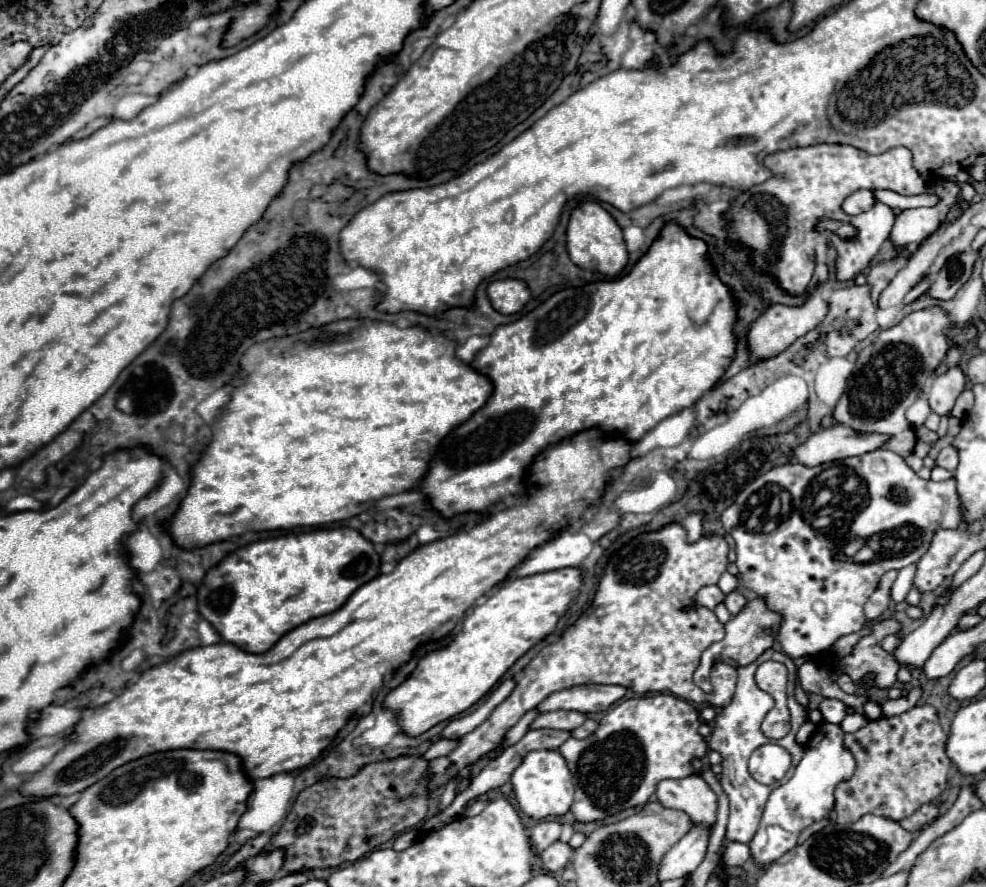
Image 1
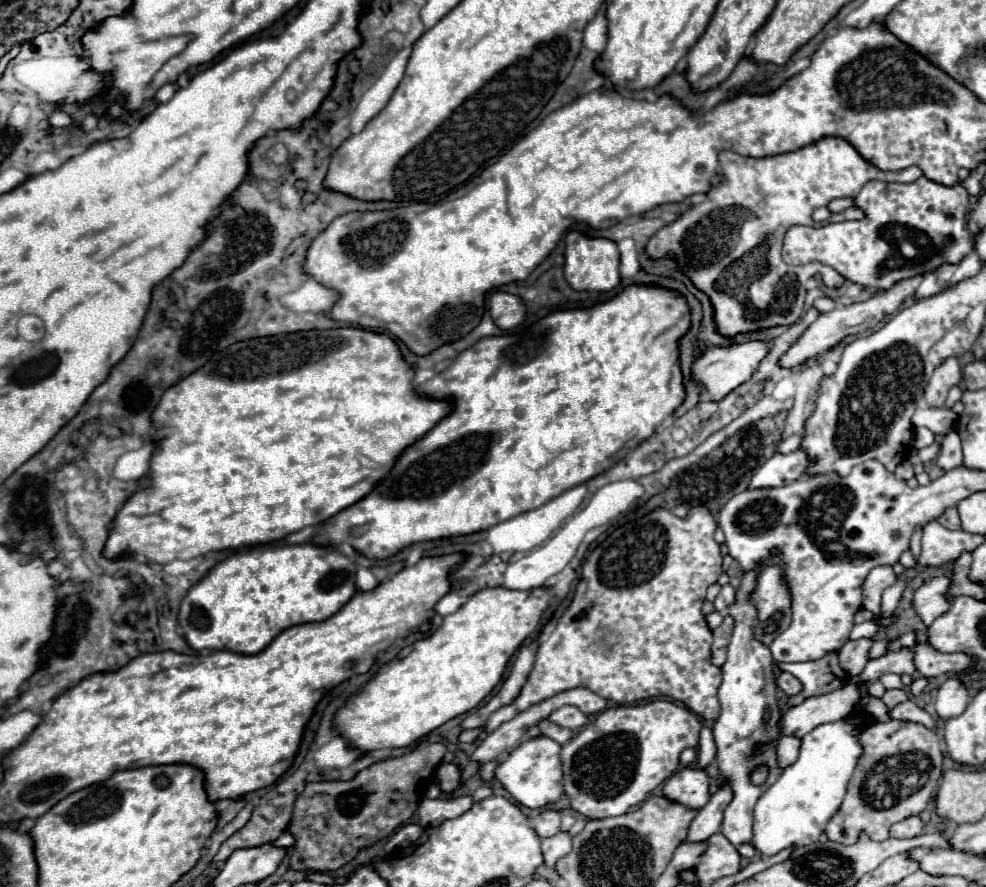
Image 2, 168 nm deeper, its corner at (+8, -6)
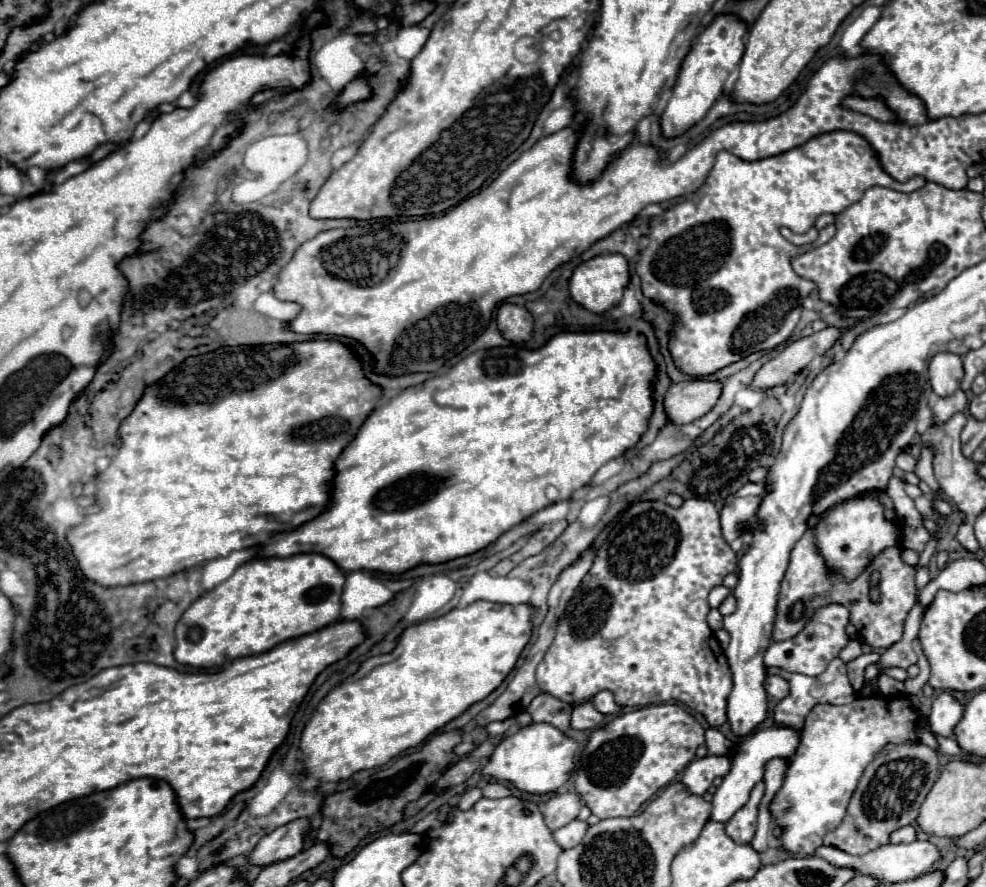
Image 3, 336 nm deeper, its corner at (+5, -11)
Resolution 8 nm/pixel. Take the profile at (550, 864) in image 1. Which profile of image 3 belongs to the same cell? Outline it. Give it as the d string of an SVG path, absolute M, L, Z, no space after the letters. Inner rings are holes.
M572 820L572 822L568 822L566 826L558 828L558 830L554 832L554 838L556 838L558 844L566 850L566 848L574 848L574 846L584 838L586 830L588 830L588 824L586 824L586 822L582 822L582 820Z

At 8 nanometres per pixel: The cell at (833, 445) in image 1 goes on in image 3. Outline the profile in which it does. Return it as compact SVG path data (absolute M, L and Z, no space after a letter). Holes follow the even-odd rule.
M748 482L742 486L738 492L730 494L726 498L726 504L720 512L720 524L722 524L722 538L726 544L734 550L740 552L744 546L744 530L740 524L750 524L754 518L754 512L758 510L758 504L762 502L762 496L766 492L764 484L752 484Z

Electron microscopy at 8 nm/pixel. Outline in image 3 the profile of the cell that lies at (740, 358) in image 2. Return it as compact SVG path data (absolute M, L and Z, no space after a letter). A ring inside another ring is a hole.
M690 380L672 384L664 396L664 412L670 424L688 424L716 404L722 386L718 382Z

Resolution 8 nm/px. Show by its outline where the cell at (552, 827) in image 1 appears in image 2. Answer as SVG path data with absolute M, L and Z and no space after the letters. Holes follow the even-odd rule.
M545 809L545 811L541 811L539 817L531 819L531 827L535 829L535 833L541 839L557 835L559 833L559 823L561 823L561 813L559 811L551 811L551 809Z

